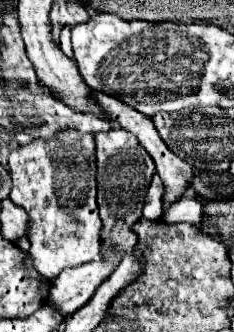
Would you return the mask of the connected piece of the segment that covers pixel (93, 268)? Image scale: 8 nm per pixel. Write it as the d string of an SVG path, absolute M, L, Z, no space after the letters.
M109 250L101 256L101 260L93 260L77 268L65 268L53 280L47 300L51 300L51 304L59 302L59 308L65 310L67 316L71 316L93 296L97 286L115 270L119 258L119 250Z

